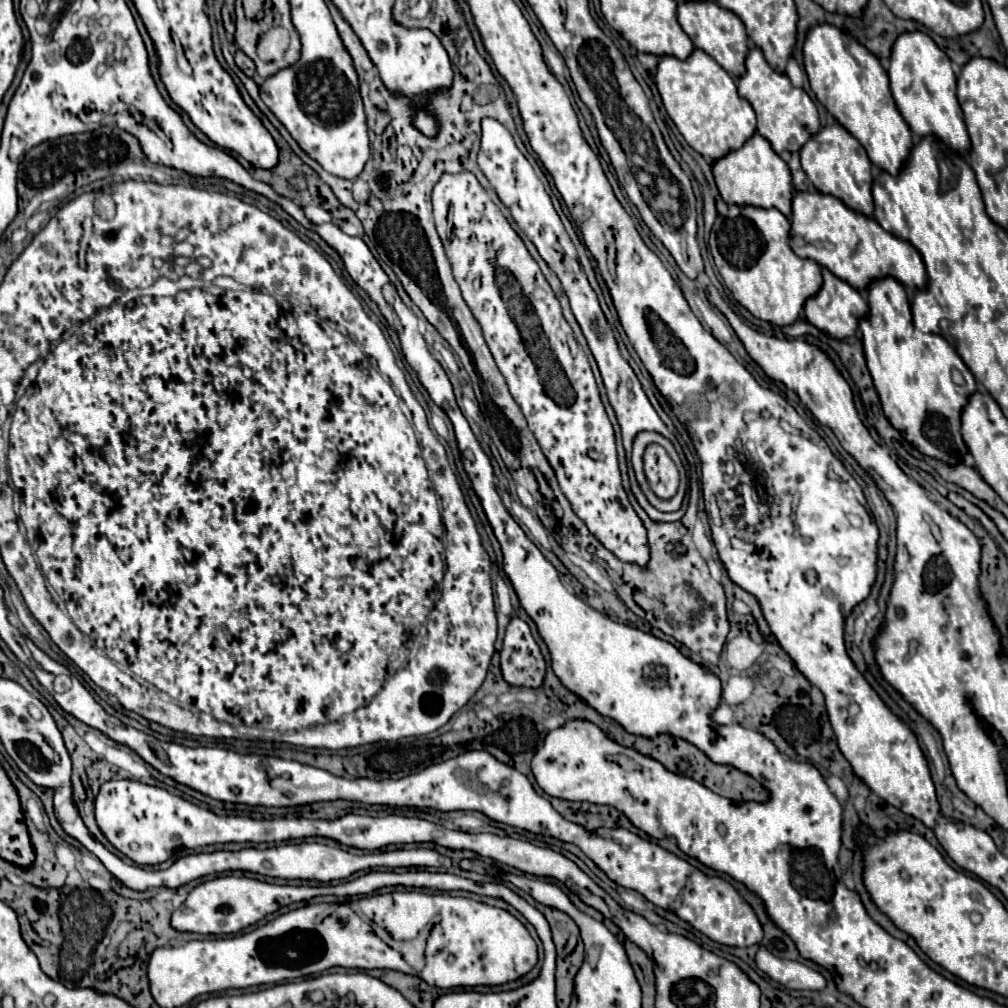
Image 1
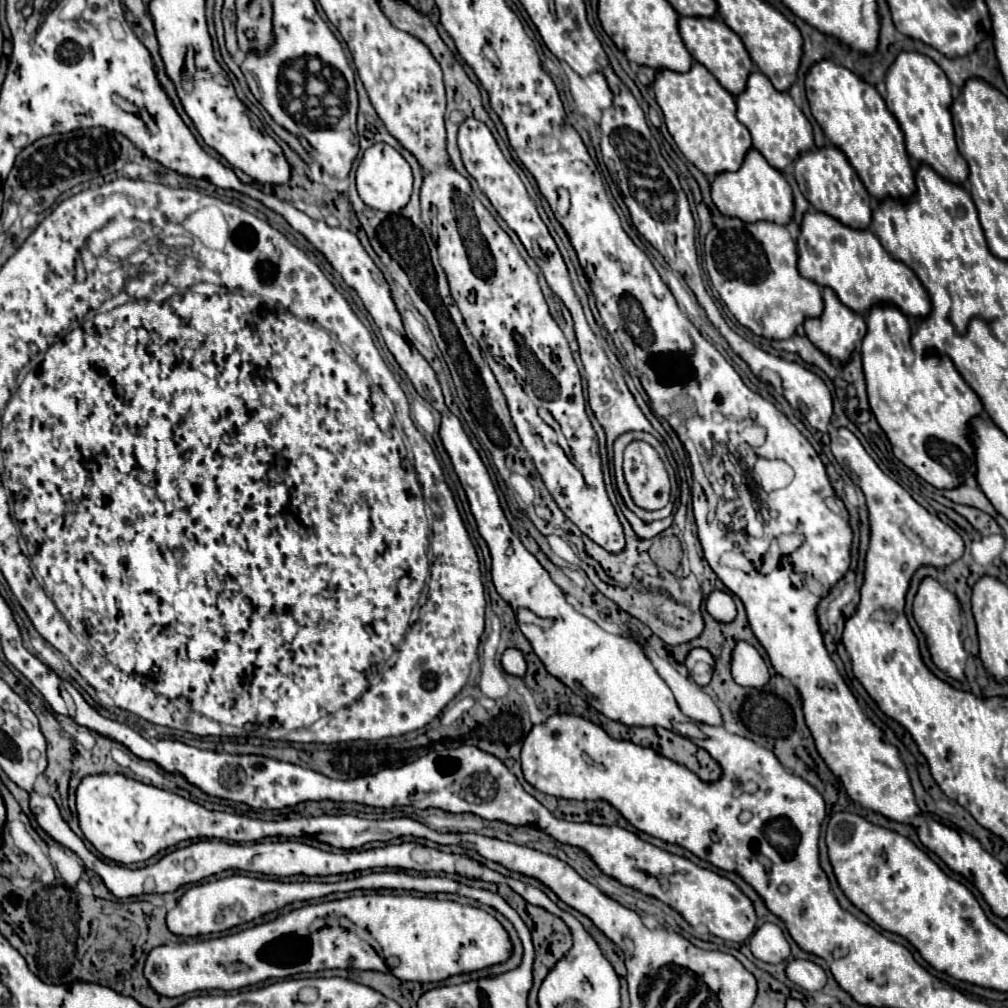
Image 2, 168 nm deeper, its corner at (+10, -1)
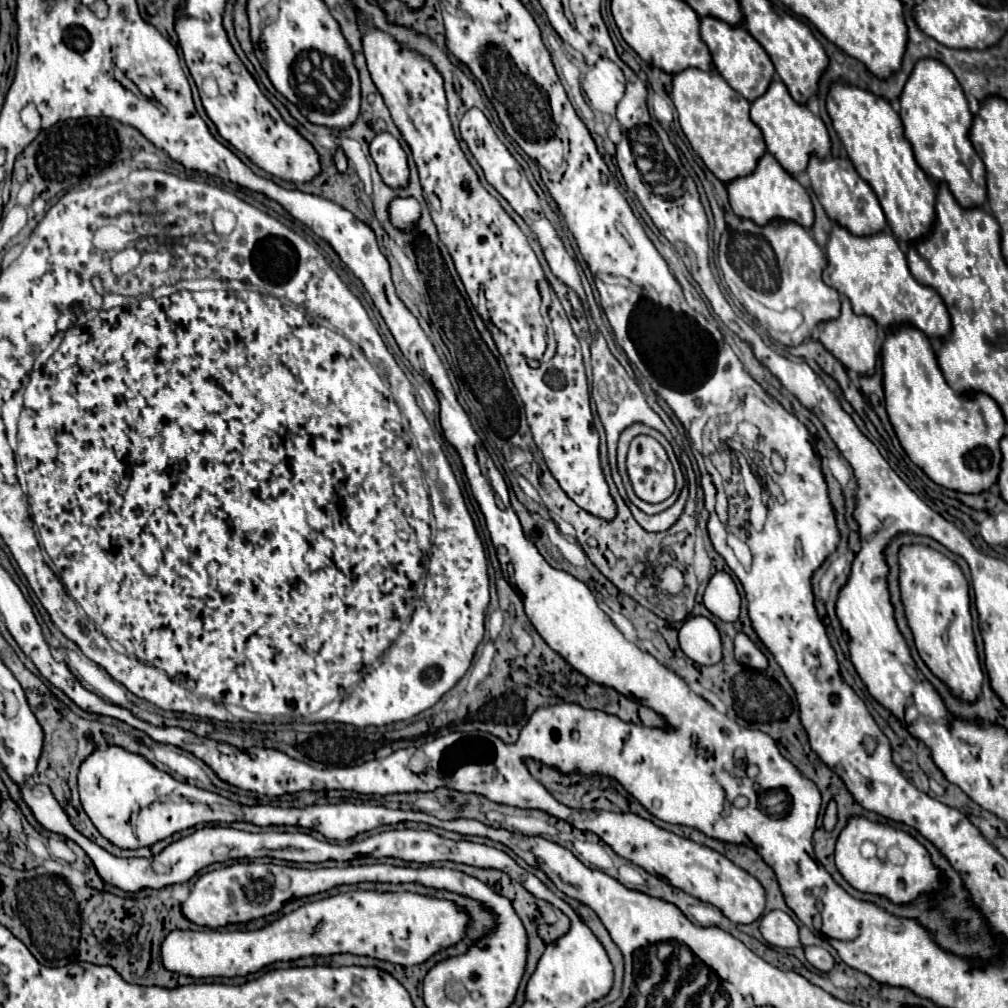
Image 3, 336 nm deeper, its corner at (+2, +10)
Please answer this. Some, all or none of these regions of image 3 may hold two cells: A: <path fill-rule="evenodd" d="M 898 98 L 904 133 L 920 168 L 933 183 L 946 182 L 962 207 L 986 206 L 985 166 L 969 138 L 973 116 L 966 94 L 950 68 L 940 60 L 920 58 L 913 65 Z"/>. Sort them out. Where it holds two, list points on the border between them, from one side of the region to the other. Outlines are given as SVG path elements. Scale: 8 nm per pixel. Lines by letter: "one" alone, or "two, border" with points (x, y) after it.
A: one

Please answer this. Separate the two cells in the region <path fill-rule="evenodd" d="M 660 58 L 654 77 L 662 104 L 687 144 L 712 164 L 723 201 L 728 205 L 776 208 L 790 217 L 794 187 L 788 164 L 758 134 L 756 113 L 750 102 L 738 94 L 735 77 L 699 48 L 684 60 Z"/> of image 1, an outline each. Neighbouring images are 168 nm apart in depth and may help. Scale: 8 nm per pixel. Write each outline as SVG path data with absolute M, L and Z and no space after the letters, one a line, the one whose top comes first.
M695 48L684 60L660 58L654 77L662 104L687 144L708 163L742 147L755 134L757 120L752 105L738 94L735 77L704 50Z
M757 131L742 147L731 150L726 156L716 160L711 167L717 190L726 204L776 208L784 216L791 216L794 187L788 164Z

